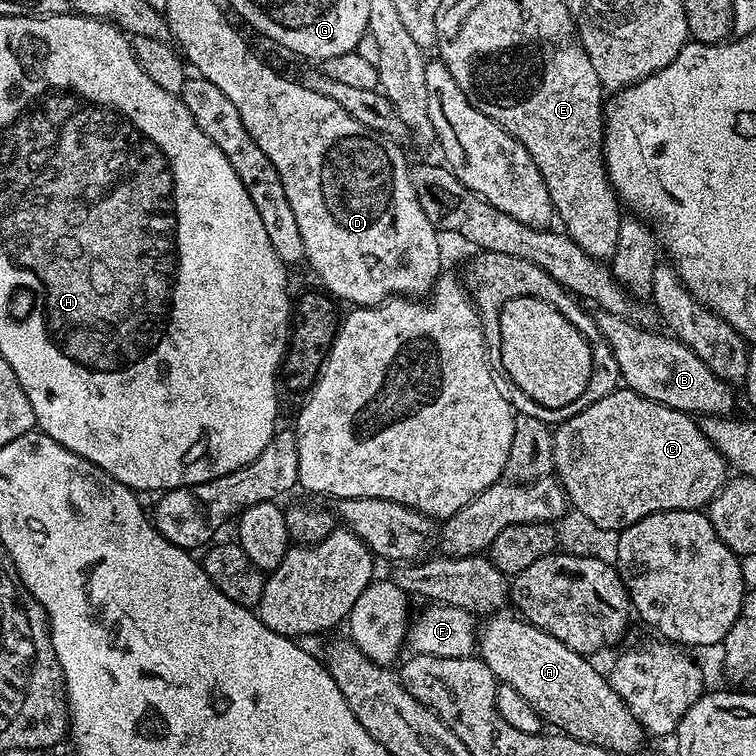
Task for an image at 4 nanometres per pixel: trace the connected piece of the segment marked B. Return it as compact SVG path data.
M596 308L592 317L614 350L623 387L679 412L700 416L732 416L735 413L737 389L718 378L718 374L714 374L714 370L710 370L710 366L681 340L663 331L639 328L631 324L628 316L610 314L601 308Z

